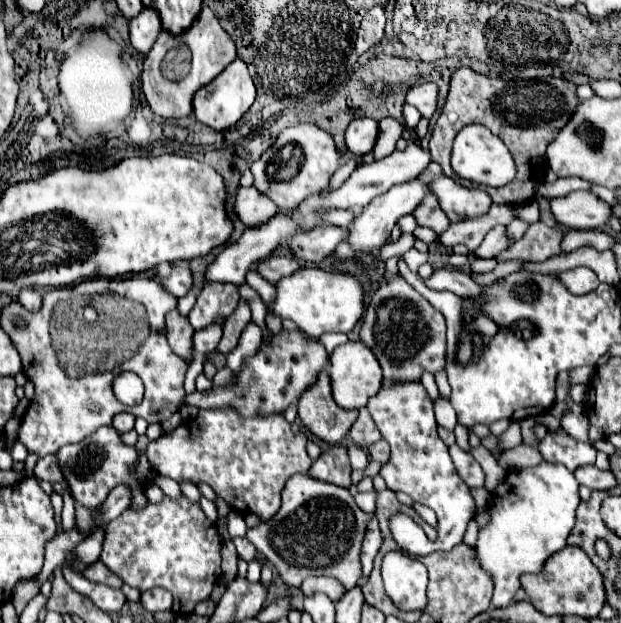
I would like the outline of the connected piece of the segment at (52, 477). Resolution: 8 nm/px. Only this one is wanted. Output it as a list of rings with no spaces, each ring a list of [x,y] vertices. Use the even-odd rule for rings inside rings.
[[[55,456],[39,458],[39,462],[35,464],[35,470],[33,470],[33,476],[39,478],[39,480],[47,480],[51,484],[63,482],[63,474],[61,474],[61,470],[57,466],[57,458]]]

